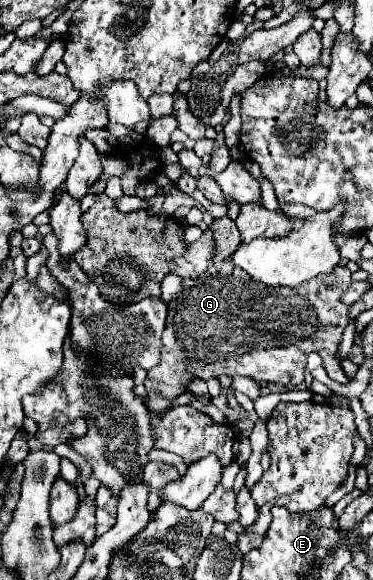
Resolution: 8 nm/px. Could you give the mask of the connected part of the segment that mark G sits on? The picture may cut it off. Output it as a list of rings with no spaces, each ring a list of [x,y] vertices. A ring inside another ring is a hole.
[[[218,218],[210,230],[214,232],[218,252],[208,264],[206,276],[196,280],[184,278],[182,292],[170,300],[168,322],[162,334],[162,360],[144,380],[148,412],[152,412],[152,416],[164,416],[164,412],[172,408],[172,402],[188,392],[190,382],[210,380],[222,374],[298,386],[304,382],[304,366],[310,352],[322,356],[332,380],[340,384],[348,382],[334,356],[350,320],[350,306],[340,300],[352,284],[350,270],[336,266],[330,274],[316,276],[296,288],[264,286],[252,282],[252,278],[230,260],[240,246],[240,232],[234,220]]]

